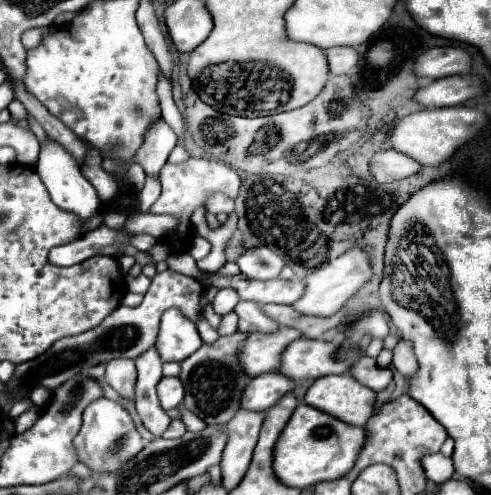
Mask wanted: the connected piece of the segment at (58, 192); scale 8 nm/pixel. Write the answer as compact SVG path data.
M46 142L40 150L40 158L38 158L38 166L36 166L36 172L38 176L42 178L44 186L48 188L50 192L50 198L52 202L66 210L66 212L72 212L80 218L80 222L86 222L90 220L92 216L96 216L100 210L102 210L102 202L98 200L98 194L94 192L94 186L82 176L76 160L56 142Z

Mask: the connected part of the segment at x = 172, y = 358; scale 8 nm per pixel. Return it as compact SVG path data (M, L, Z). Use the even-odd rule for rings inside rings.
M170 308L162 316L156 348L164 362L182 362L202 346L200 334L190 318L178 308Z

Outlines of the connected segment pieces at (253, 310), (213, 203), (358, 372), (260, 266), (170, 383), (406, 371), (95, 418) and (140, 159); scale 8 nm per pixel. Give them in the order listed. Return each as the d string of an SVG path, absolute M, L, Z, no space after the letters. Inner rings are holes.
M238 302L236 310L238 314L238 330L242 332L276 332L278 322L274 322L256 302Z
M212 196L206 204L206 210L214 214L220 214L220 212L230 214L234 210L234 200L230 200L228 196Z
M362 356L362 360L358 360L358 364L354 364L354 368L350 368L350 374L354 378L362 380L364 386L374 388L376 392L384 390L392 382L392 370L380 368L376 364L376 358L370 358L370 356Z
M266 246L248 248L236 260L236 264L240 266L242 274L246 278L252 278L252 280L272 280L272 278L278 278L282 268L284 268L284 260L276 252L266 248Z
M162 378L156 386L158 390L158 400L160 400L160 406L170 410L170 408L176 408L182 398L184 398L184 388L182 388L182 382L180 378Z
M402 340L402 342L396 344L392 366L404 376L412 376L418 370L418 360L416 360L416 356L412 352L412 346L408 342Z
M102 396L102 398L94 400L92 404L88 404L88 408L84 410L84 422L74 440L74 446L76 446L80 462L94 468L94 474L102 474L108 470L114 472L124 464L124 460L134 458L142 450L144 440L140 438L140 434L134 426L134 420L126 412L126 408L122 408L122 404L118 404L118 402Z
M160 118L150 126L150 132L146 134L146 140L142 144L142 148L138 150L136 162L144 168L144 172L148 170L148 176L158 178L162 166L168 160L168 154L172 152L172 148L178 144L176 134L172 132L172 128Z

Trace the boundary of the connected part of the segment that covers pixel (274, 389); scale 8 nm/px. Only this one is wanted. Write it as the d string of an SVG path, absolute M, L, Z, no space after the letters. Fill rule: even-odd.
M266 372L266 374L250 380L250 384L242 396L242 408L264 412L264 410L272 408L282 396L286 396L294 388L296 388L294 380L290 380L278 372Z

